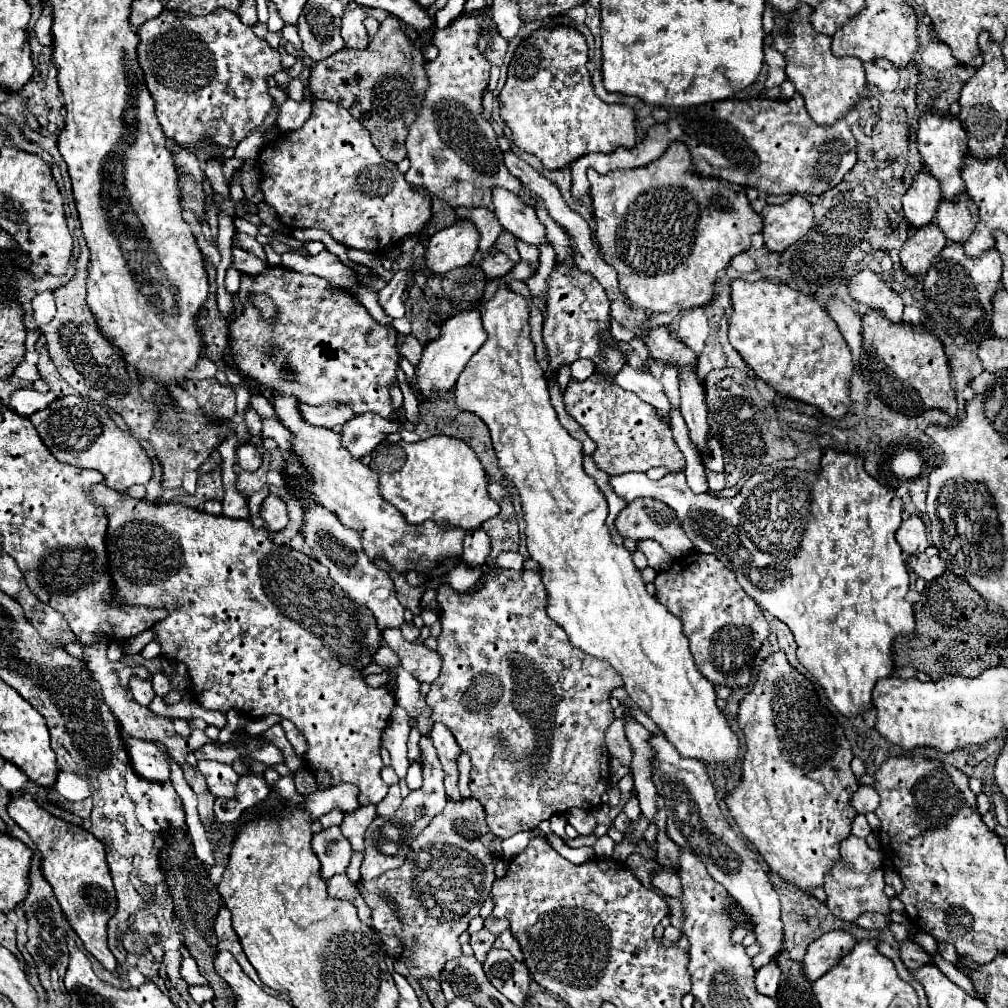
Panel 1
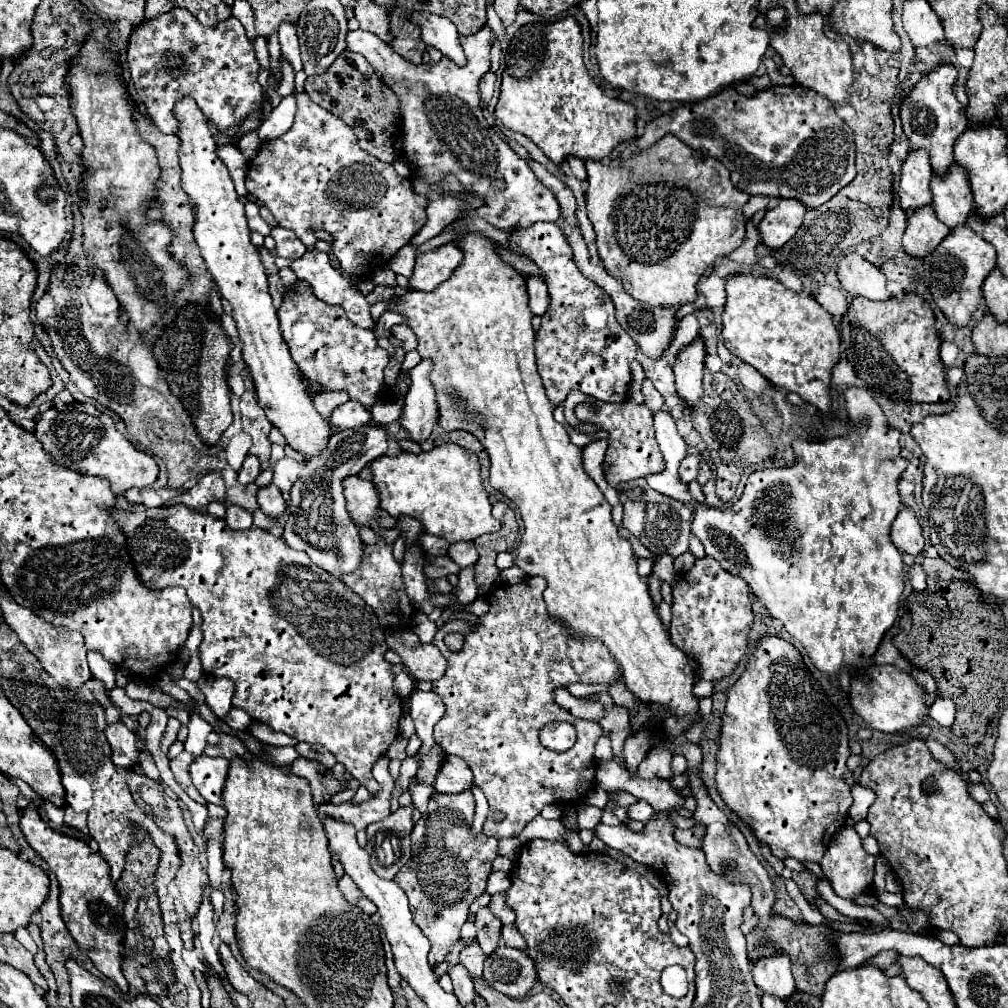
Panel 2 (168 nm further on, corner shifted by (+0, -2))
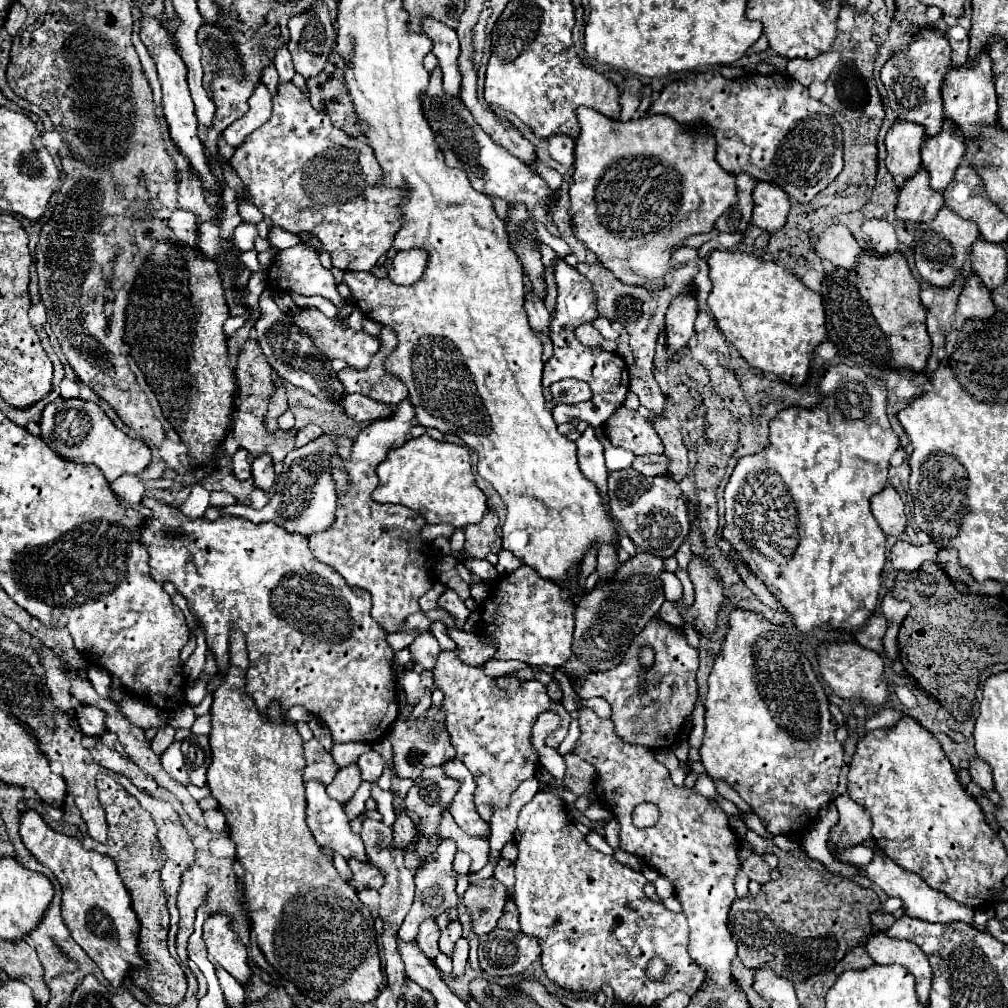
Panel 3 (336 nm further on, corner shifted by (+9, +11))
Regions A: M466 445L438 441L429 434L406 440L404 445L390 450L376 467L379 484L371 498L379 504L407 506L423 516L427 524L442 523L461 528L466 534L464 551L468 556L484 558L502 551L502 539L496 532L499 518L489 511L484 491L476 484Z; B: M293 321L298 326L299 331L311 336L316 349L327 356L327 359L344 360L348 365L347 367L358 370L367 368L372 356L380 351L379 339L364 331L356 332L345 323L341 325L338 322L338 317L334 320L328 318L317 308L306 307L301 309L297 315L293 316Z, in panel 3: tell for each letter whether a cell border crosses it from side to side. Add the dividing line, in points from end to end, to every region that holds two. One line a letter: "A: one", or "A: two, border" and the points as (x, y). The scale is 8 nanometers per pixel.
A: two, border (488, 510), (477, 522), (469, 523), (463, 529)
B: one

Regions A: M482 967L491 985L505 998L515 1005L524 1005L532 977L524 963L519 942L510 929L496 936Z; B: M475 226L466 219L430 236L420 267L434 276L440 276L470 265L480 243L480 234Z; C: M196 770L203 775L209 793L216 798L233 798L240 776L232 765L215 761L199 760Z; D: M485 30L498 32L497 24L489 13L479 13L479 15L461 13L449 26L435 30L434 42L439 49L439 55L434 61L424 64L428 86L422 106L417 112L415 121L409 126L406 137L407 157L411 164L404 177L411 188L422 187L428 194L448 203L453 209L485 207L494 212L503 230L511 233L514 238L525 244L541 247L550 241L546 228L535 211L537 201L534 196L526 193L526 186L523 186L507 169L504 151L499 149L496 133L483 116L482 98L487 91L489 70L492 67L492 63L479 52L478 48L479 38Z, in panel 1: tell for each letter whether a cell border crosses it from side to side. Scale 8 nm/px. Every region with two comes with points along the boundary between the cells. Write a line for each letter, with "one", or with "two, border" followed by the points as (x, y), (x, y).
A: two, border (493, 948), (505, 948), (516, 958), (523, 961)
B: one
C: one
D: two, border (534, 208), (523, 203), (510, 191), (498, 186), (491, 195), (494, 211)

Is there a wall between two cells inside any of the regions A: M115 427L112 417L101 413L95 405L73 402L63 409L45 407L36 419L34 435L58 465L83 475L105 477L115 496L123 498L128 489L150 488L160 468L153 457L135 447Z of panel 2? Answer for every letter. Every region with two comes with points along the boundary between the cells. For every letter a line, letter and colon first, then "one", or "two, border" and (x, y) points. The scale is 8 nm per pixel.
A: one

